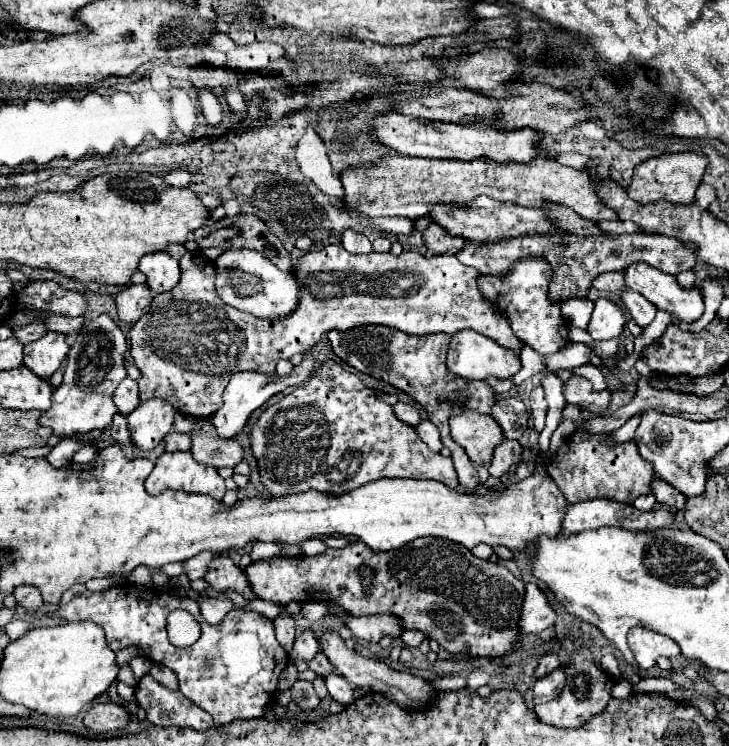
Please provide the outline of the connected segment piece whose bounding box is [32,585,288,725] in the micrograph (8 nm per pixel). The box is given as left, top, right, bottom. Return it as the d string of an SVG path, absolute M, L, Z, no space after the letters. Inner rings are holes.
M134 585L106 589L102 593L82 593L68 605L60 605L56 613L40 615L32 621L34 627L62 625L66 621L94 621L104 627L112 651L120 651L130 643L140 645L142 653L152 661L172 669L184 697L192 699L200 709L208 711L216 725L228 725L236 719L260 719L272 703L278 677L288 665L288 653L276 641L272 621L260 613L232 609L224 621L210 625L204 621L200 607L192 599L180 599L166 589L138 591ZM172 609L190 611L202 627L198 643L192 647L174 647L166 635L166 617Z

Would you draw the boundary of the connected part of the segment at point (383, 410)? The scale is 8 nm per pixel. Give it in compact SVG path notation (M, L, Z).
M332 359L324 361L308 383L300 385L260 415L252 429L252 453L258 461L262 483L272 497L302 493L308 489L320 489L324 493L348 493L384 477L434 479L450 489L458 489L452 457L442 457L440 453L428 449L416 431L398 421L392 407L376 397L376 391L368 389L358 375L346 371Z

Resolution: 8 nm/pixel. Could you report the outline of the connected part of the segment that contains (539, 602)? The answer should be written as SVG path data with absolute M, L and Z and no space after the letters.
M528 583L526 597L520 611L520 621L518 621L518 635L524 637L530 633L540 633L552 627L554 621L556 621L556 613L548 605L546 595L538 589L536 583Z

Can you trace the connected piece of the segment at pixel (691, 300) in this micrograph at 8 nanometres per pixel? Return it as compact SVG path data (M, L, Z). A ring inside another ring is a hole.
M632 263L624 271L626 287L642 293L658 309L676 315L676 319L692 323L704 313L704 301L698 287L684 291L678 287L676 277L662 273L648 263Z

